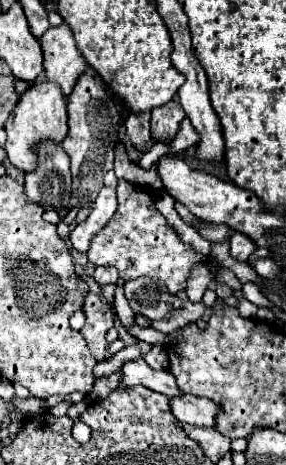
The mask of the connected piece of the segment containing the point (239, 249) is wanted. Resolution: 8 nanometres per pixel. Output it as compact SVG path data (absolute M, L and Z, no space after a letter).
M235 232L235 234L231 236L231 250L229 250L229 254L231 254L235 260L247 262L247 258L251 256L253 250L255 250L255 244L253 244L247 236L243 236L243 234L239 234L239 232Z

